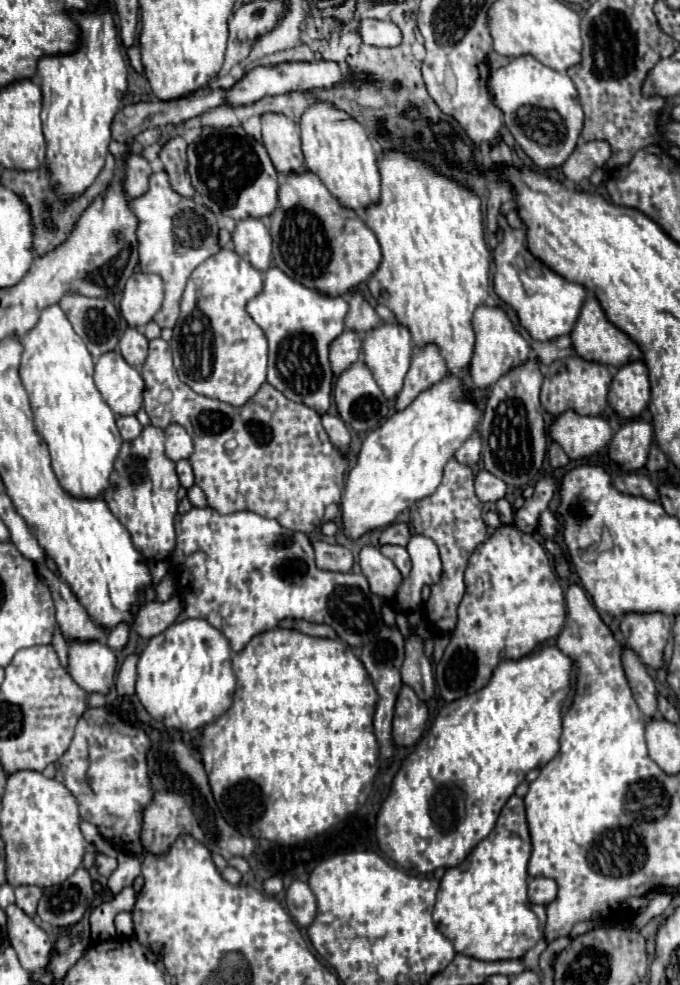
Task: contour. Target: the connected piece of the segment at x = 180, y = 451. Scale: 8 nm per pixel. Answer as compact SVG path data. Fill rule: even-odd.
M170 424L164 432L166 432L166 456L174 462L190 458L194 450L190 434L180 424Z

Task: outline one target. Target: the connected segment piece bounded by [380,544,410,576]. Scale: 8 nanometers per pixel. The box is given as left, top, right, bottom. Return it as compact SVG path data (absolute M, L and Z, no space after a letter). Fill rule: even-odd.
M384 544L384 546L380 546L380 552L396 564L396 568L402 572L402 576L408 576L408 572L410 572L410 556L408 556L408 550L404 546Z

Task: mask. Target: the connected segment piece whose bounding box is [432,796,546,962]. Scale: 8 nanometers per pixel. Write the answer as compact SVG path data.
M512 796L504 804L494 830L476 844L460 866L446 870L440 880L432 918L436 928L454 944L458 954L488 962L512 960L522 958L542 938L546 910L542 906L536 910L526 898L526 866L530 850L524 802L522 798Z

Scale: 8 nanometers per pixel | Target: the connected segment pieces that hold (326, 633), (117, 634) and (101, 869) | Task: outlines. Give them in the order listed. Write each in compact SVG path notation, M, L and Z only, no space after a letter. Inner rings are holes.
M294 620L294 628L308 634L308 636L322 636L322 638L332 638L336 640L336 632L332 632L332 628L328 628L326 624L312 624L306 620Z
M120 624L116 630L112 630L112 632L108 634L108 646L114 648L114 650L120 650L120 648L124 648L124 644L128 642L128 636L130 636L128 626L126 626L126 624Z
M98 854L96 856L96 868L98 868L98 874L100 876L104 876L104 878L108 878L114 870L116 870L116 860L114 858L110 858L110 856L104 856L104 854Z

